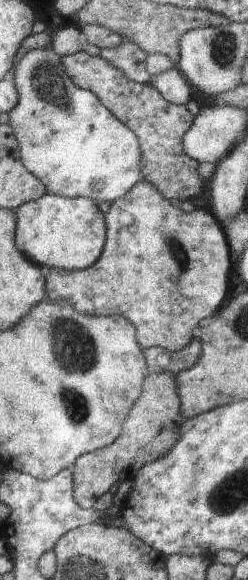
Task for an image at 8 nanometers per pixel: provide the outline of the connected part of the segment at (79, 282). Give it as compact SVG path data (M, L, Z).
M147 181L137 182L123 197L118 197L110 203L110 209L105 213L106 217L106 233L107 243L105 249L101 253L101 257L87 269L83 271L61 271L61 269L47 269L47 299L51 302L61 301L61 299L68 301L73 305L75 311L79 313L87 313L87 315L115 315L117 307L119 307L119 315L127 317L135 329L137 329L137 341L143 347L153 347L159 345L160 348L179 351L185 345L192 342L192 331L197 327L199 321L204 317L212 316L217 309L221 307L221 303L227 295L227 283L229 283L229 269L231 269L231 259L229 259L230 249L224 234L223 227L213 213L205 212L201 209L194 209L191 213L184 212L179 204L170 202L166 197L163 197L159 190Z

